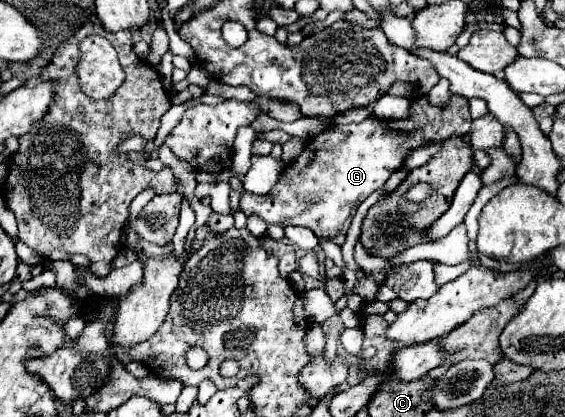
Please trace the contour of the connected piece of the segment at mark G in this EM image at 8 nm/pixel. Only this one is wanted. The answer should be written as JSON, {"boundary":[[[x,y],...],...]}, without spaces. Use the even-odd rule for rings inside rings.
{"boundary":[[[453,95],[447,109],[433,107],[425,97],[419,97],[413,101],[411,109],[413,113],[409,119],[381,121],[377,117],[369,117],[367,121],[357,125],[351,123],[329,127],[327,131],[309,139],[305,151],[293,165],[285,167],[269,195],[241,195],[243,213],[257,213],[265,223],[281,223],[283,219],[289,219],[291,225],[301,227],[305,223],[317,237],[327,237],[341,245],[345,239],[345,227],[353,219],[357,207],[373,191],[383,187],[393,171],[403,167],[403,161],[413,147],[445,141],[453,135],[463,137],[471,131],[471,113],[465,97]],[[303,209],[307,209],[305,221]]]}

